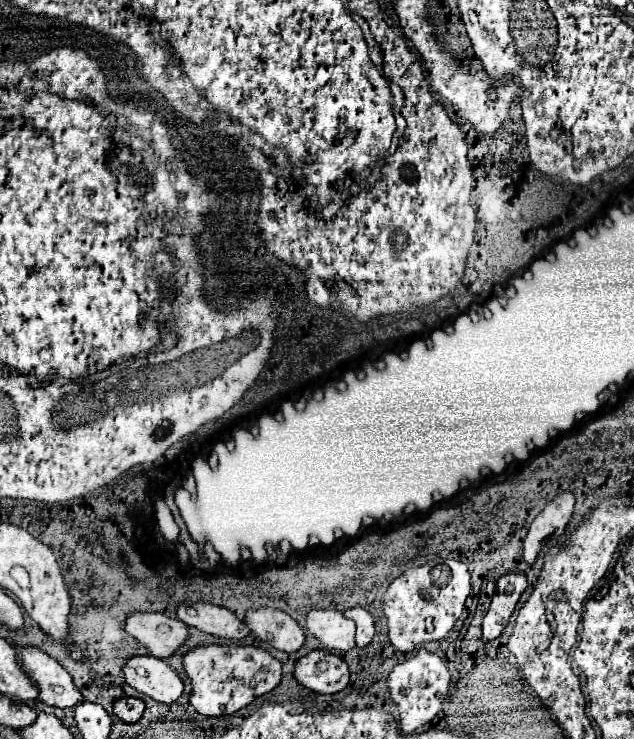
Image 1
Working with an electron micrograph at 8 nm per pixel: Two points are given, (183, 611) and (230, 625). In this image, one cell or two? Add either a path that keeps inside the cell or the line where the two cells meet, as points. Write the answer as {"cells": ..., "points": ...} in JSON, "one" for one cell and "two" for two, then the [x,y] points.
{"cells":"one","points":[[183,612],[187,618],[227,619]]}

